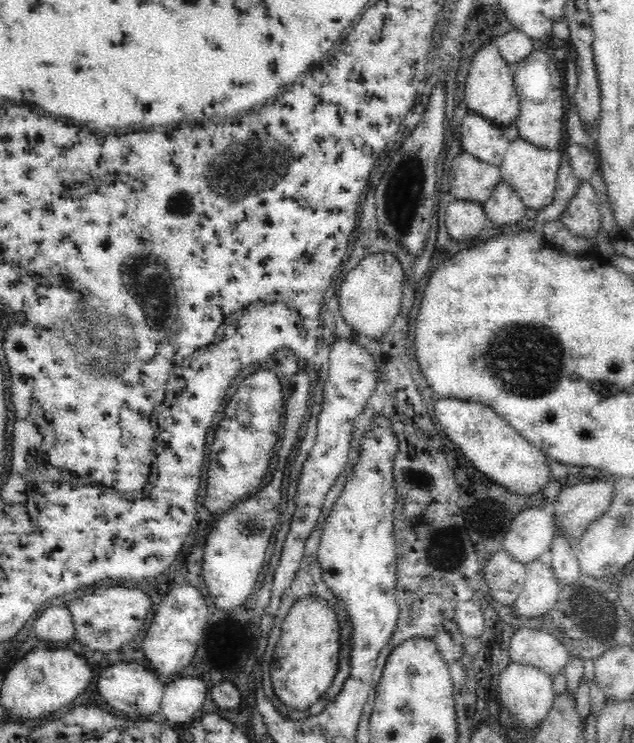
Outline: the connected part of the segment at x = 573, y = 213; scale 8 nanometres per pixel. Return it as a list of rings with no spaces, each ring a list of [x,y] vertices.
[[[589,181],[581,182],[575,196],[560,214],[561,222],[570,234],[593,239],[600,227],[600,211],[598,197]]]

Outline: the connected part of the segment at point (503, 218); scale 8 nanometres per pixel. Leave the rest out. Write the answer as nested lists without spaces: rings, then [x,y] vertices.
[[[503,178],[492,195],[483,203],[487,217],[494,224],[514,224],[526,216],[526,204]]]

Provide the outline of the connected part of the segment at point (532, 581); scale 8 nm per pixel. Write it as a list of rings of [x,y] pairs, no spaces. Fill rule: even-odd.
[[[539,558],[526,564],[527,576],[522,592],[512,603],[514,612],[524,618],[536,618],[551,610],[558,600],[561,583],[554,576],[551,564]]]

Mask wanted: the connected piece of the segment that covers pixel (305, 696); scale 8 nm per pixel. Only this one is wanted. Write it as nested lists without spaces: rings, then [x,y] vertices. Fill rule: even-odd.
[[[304,597],[288,611],[281,624],[281,636],[274,650],[272,684],[276,697],[286,707],[303,711],[318,702],[328,690],[336,668],[341,662],[338,654],[342,643],[342,629],[336,623],[336,614],[320,597]]]

